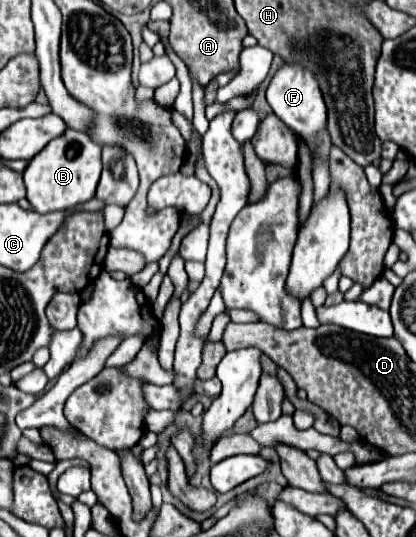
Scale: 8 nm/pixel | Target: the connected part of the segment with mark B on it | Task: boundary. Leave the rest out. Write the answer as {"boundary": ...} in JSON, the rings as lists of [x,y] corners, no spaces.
{"boundary":[[[66,130],[62,136],[52,140],[44,152],[38,152],[24,170],[26,198],[32,208],[40,214],[72,210],[78,204],[88,202],[96,194],[100,180],[102,162],[100,162],[100,144],[96,144],[86,132]]]}

